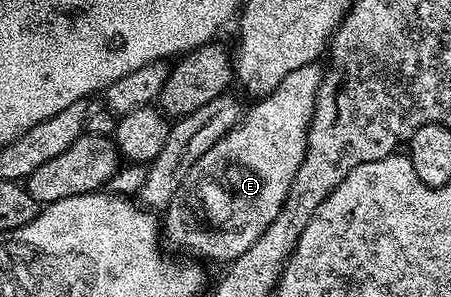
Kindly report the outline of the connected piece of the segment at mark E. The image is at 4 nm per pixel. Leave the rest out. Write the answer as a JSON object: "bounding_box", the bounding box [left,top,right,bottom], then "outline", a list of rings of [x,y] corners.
{"bounding_box":[161,63,324,266],"outline":[[[318,63],[300,66],[293,74],[285,74],[281,82],[277,82],[277,90],[268,96],[256,99],[252,108],[246,109],[242,120],[233,130],[229,130],[197,162],[191,164],[189,174],[185,174],[185,182],[177,186],[177,194],[169,202],[162,217],[161,224],[165,229],[165,244],[175,252],[188,252],[188,257],[199,262],[212,260],[215,264],[226,266],[231,261],[241,258],[265,230],[269,230],[269,222],[277,218],[285,198],[289,194],[289,186],[305,158],[307,149],[307,131],[313,118],[317,90],[321,86],[324,69]]]}

